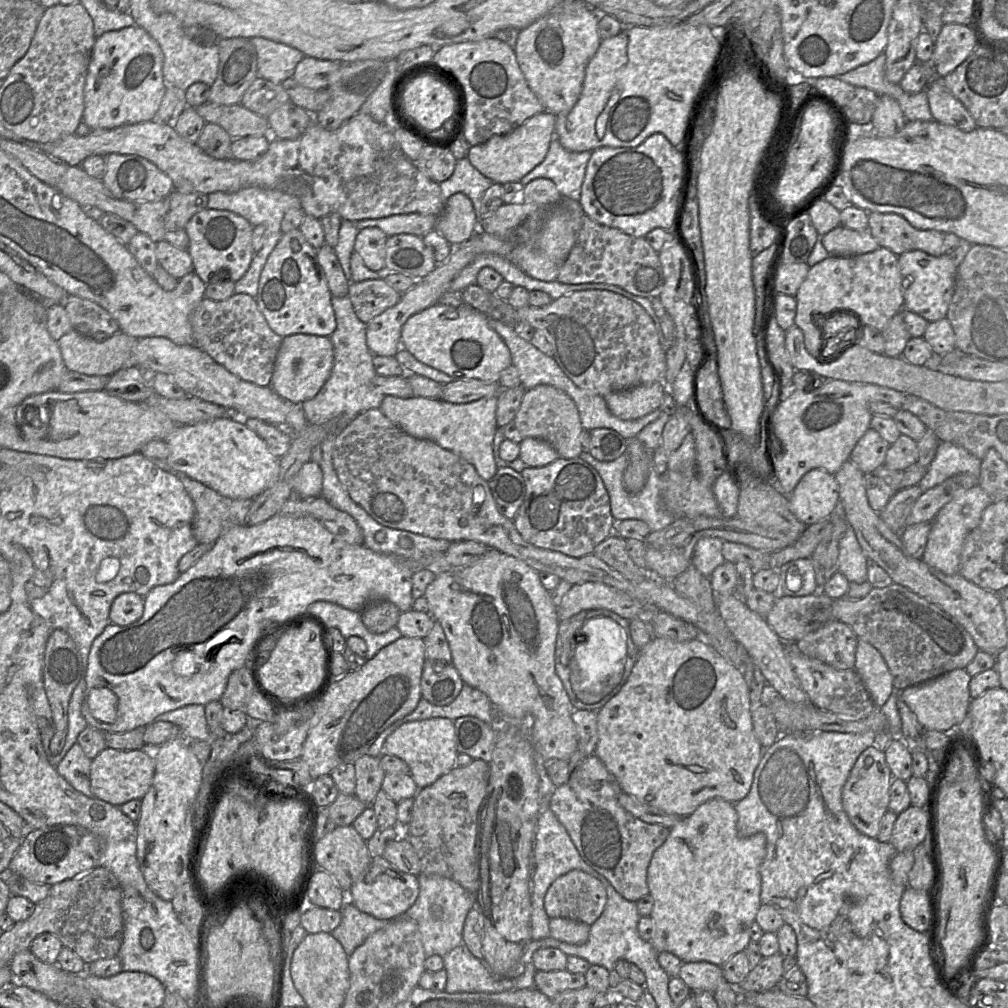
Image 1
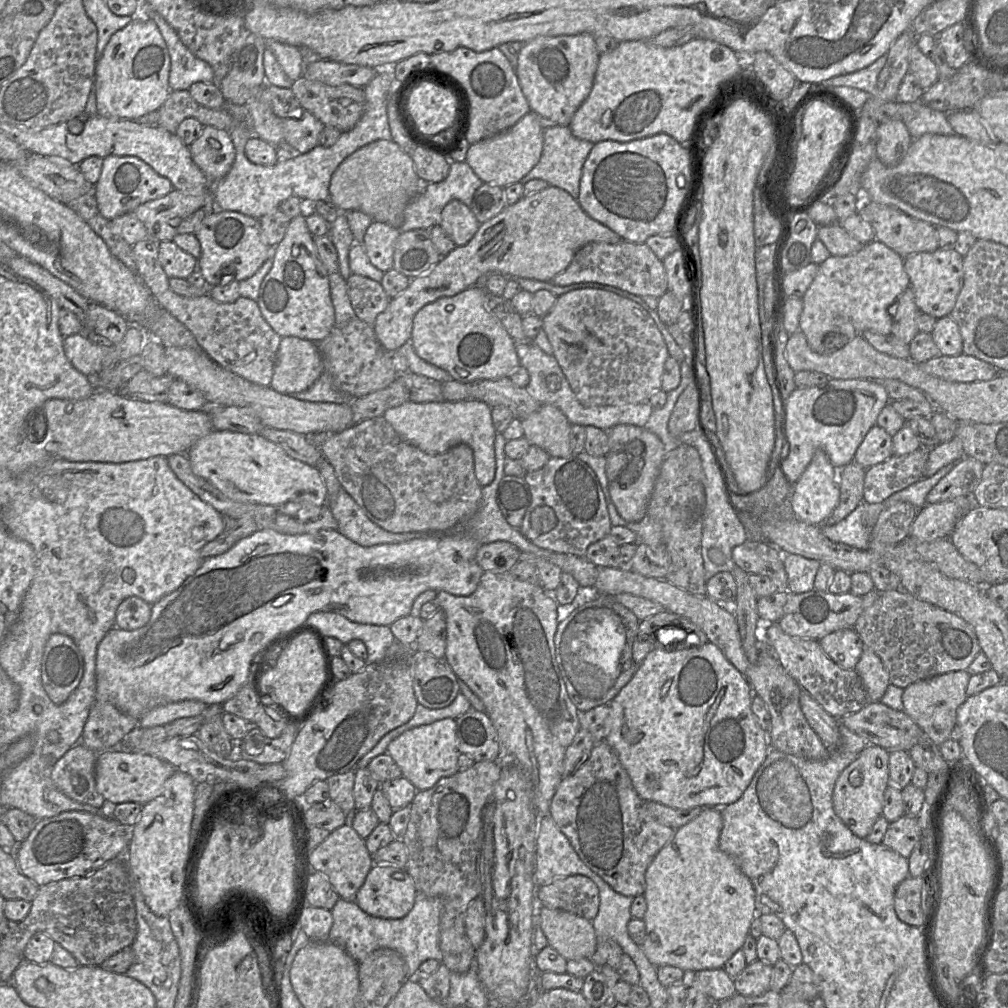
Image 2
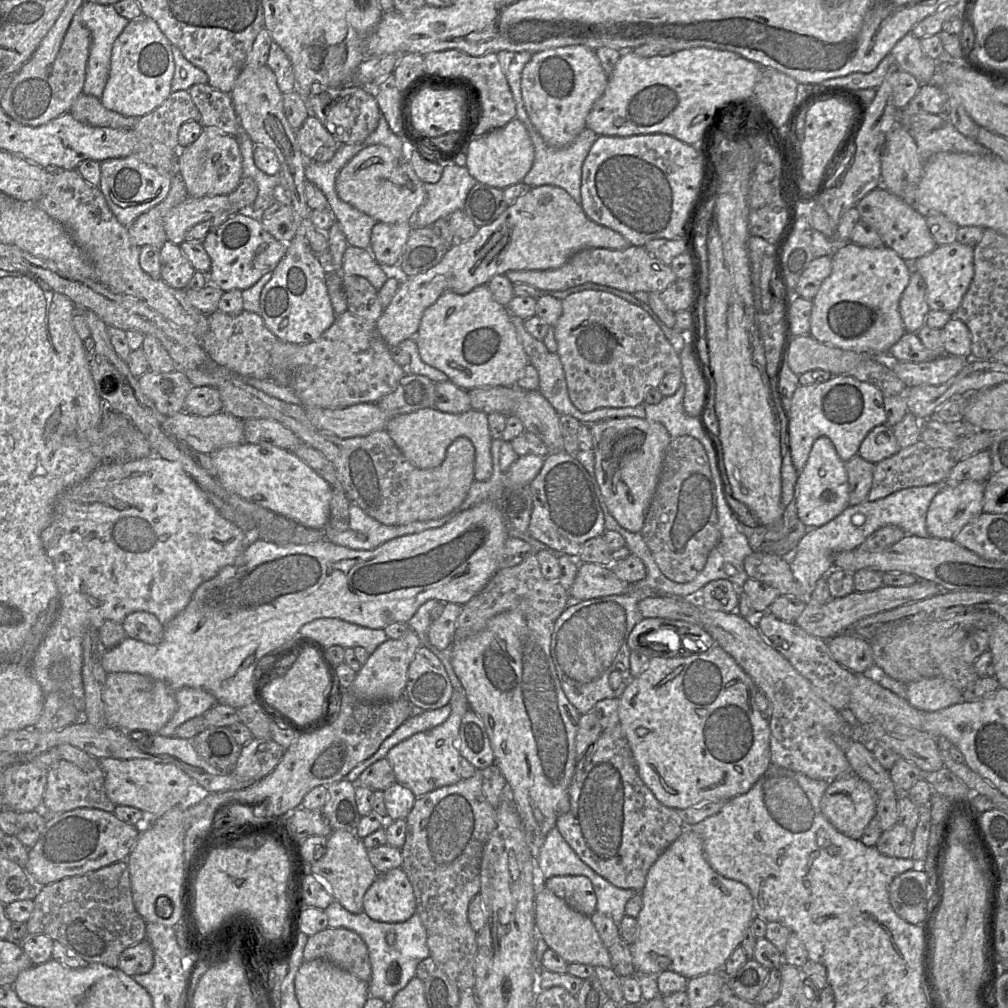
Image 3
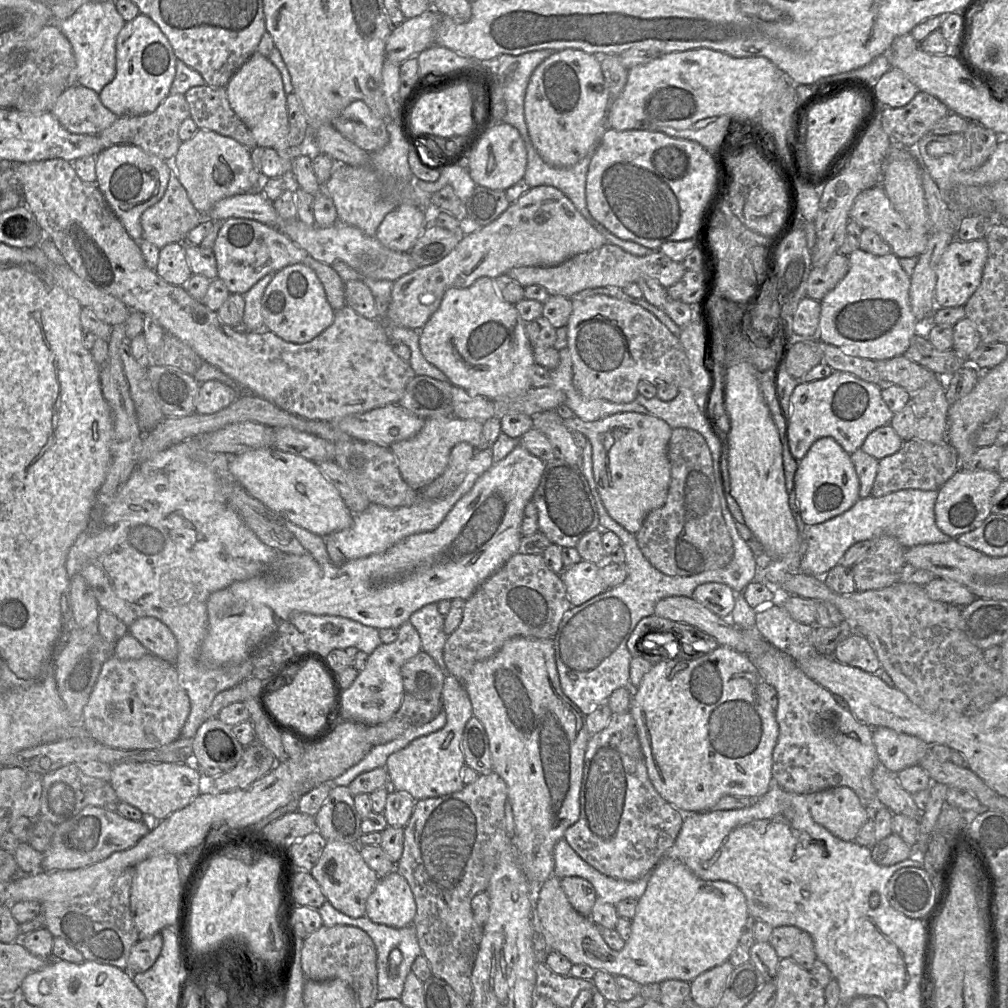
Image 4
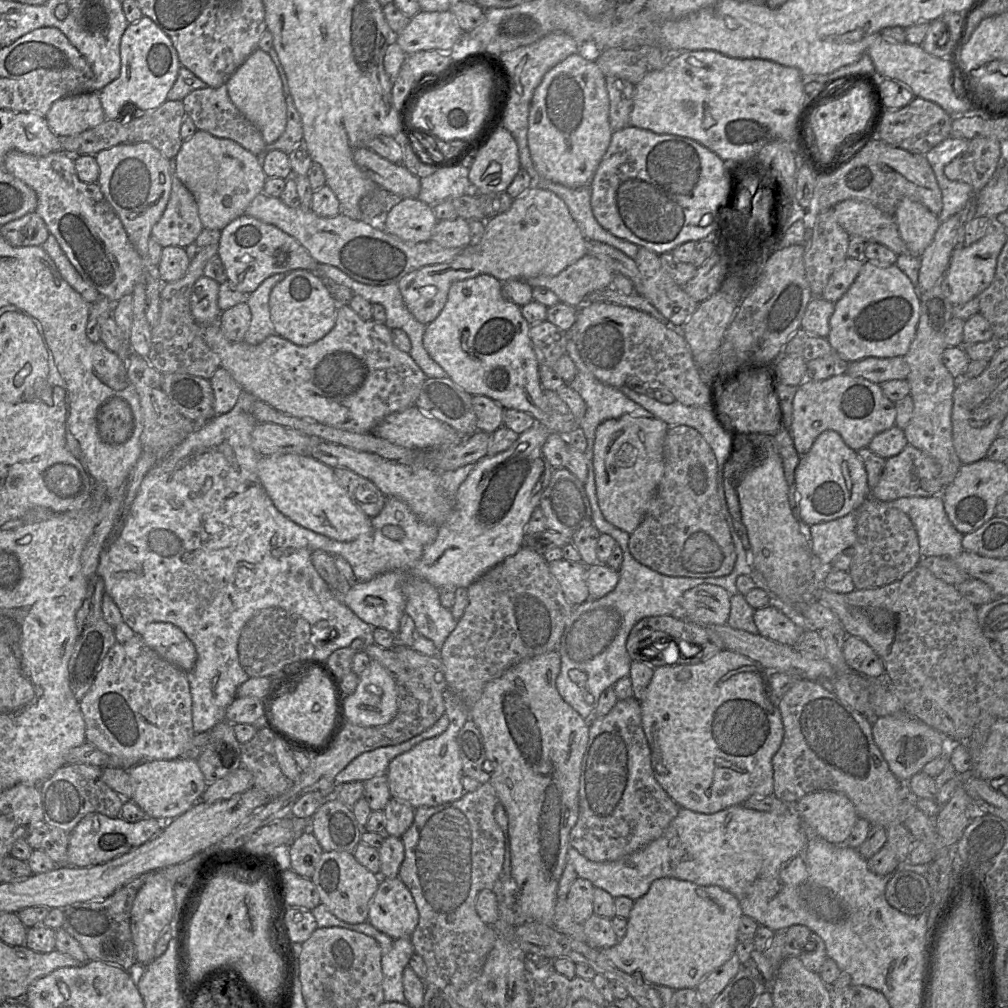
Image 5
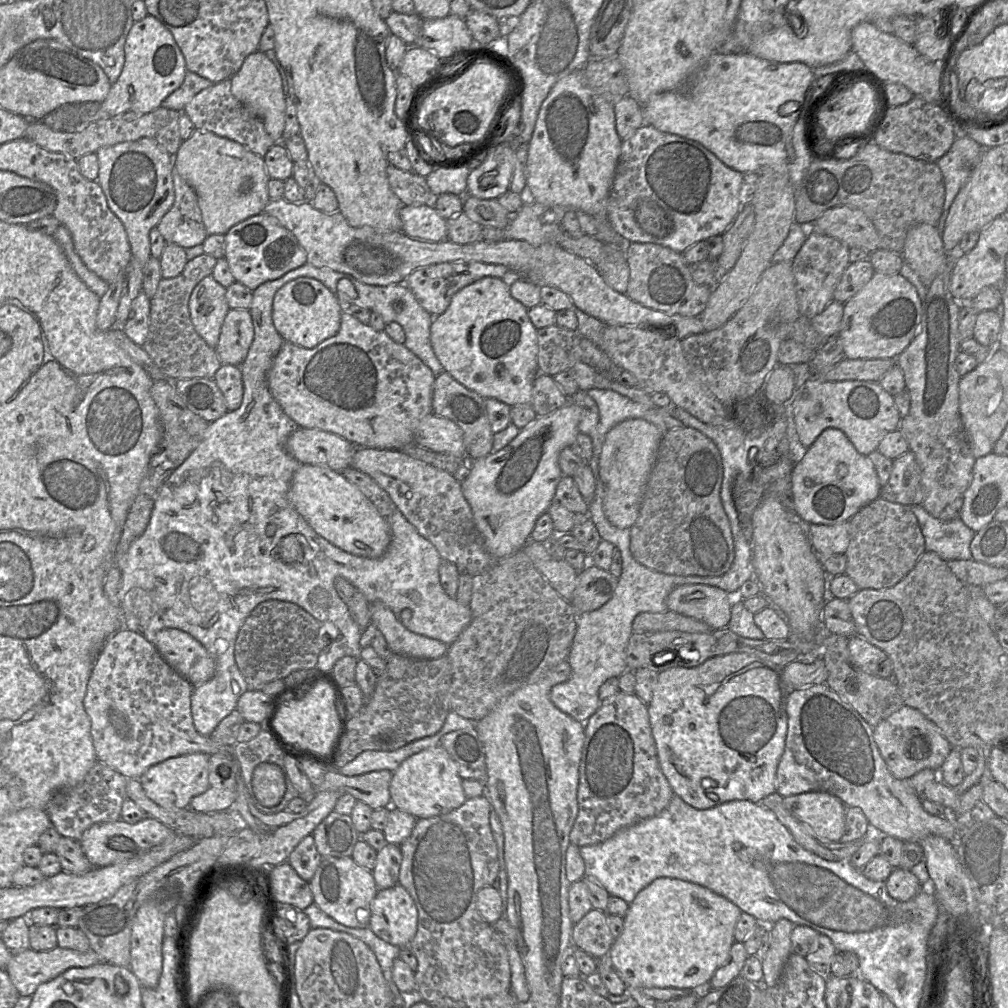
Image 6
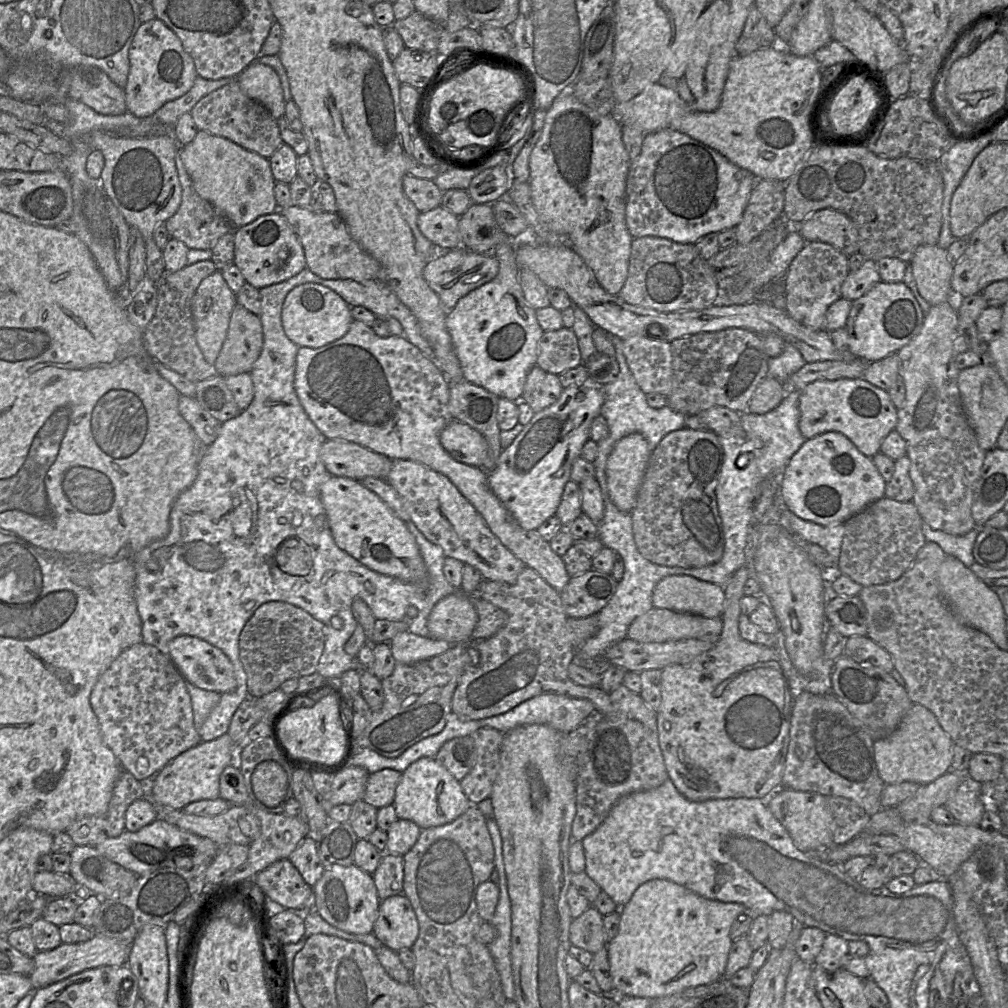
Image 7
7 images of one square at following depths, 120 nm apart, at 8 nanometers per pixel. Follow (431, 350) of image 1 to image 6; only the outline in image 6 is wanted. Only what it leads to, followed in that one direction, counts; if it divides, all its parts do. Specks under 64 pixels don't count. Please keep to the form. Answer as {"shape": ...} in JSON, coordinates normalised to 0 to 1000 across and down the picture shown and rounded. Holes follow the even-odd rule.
{"shape":[[[479,275],[455,288],[443,308],[437,313],[431,313],[427,336],[440,369],[465,387],[506,404],[526,402],[529,380],[536,370],[533,363],[533,326],[524,313],[524,306],[507,294],[503,277]]]}

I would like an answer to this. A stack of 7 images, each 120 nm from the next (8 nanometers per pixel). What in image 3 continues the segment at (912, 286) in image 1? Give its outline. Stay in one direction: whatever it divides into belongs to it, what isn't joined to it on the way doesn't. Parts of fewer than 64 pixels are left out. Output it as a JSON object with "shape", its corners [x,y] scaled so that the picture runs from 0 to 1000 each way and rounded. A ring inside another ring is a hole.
{"shape":[[[947,239],[930,243],[923,251],[907,260],[907,267],[913,271],[919,282],[919,299],[924,309],[946,312],[966,274],[966,245]]]}

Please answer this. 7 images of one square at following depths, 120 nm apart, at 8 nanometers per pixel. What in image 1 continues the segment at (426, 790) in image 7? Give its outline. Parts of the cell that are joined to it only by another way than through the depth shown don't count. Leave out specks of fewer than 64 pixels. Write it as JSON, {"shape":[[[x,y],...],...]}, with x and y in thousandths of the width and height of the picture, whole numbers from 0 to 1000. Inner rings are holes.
{"shape":[[[434,711],[404,716],[382,734],[381,746],[404,757],[407,769],[416,783],[426,780],[452,760],[454,745],[450,715]]]}

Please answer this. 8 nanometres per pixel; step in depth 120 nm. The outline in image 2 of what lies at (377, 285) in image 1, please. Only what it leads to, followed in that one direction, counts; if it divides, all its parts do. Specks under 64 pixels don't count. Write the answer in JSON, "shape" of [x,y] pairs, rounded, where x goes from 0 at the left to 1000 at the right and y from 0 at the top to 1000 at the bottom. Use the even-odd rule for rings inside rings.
{"shape":[[[349,271],[343,282],[352,312],[356,316],[370,323],[374,313],[383,307],[388,296],[377,280],[362,274]]]}

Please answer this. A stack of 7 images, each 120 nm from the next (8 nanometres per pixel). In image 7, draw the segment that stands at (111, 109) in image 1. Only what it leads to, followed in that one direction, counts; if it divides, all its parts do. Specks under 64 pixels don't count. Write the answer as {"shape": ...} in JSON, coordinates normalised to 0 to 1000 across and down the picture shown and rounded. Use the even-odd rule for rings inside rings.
{"shape":[[[157,18],[139,24],[128,48],[128,64],[123,87],[125,106],[126,111],[137,117],[151,116],[164,102],[186,92],[196,75],[179,39]]]}

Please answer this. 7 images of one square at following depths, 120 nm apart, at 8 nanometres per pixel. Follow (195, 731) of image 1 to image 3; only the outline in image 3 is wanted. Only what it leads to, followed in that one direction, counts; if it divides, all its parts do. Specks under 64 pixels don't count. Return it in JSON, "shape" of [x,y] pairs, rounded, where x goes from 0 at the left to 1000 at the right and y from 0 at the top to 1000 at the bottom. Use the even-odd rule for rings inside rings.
{"shape":[[[181,682],[174,686],[176,704],[171,712],[157,725],[161,730],[170,730],[174,723],[194,710],[203,708],[215,696],[214,691],[201,684]]]}

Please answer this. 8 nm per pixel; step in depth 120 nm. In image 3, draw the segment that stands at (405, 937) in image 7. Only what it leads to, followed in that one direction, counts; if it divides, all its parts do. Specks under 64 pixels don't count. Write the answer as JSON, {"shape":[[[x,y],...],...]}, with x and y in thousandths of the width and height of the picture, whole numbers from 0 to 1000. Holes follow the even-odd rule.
{"shape":[[[398,860],[376,867],[363,884],[360,903],[370,913],[395,916],[413,906],[409,877]]]}

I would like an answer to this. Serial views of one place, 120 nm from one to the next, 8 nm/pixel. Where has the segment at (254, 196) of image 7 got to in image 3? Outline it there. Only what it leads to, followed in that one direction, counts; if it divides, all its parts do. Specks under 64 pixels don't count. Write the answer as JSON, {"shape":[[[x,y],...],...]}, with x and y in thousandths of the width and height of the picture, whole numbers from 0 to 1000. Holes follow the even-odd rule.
{"shape":[[[201,126],[192,142],[178,148],[176,173],[182,178],[188,195],[227,193],[241,177],[240,154],[234,136],[216,126]]]}

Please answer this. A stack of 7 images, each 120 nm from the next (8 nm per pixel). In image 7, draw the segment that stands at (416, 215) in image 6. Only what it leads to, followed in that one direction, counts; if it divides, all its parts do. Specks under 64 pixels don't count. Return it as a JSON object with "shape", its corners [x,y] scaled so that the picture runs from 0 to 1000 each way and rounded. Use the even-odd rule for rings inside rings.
{"shape":[[[438,204],[417,211],[414,217],[417,230],[438,249],[459,246],[454,221],[455,215]]]}

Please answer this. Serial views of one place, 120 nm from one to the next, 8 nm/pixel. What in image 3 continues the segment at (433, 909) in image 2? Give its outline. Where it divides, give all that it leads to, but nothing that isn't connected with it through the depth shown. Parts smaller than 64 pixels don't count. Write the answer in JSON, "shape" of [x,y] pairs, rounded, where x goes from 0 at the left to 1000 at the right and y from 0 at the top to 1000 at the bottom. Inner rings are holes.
{"shape":[[[330,893],[321,903],[325,909],[327,921],[343,921],[353,925],[363,936],[368,955],[368,970],[366,973],[366,988],[376,990],[387,996],[392,987],[413,968],[415,956],[427,948],[424,937],[424,925],[413,905],[404,914],[395,916],[376,915],[368,912],[361,904],[351,907],[343,903],[334,893]],[[391,924],[393,933],[390,938],[383,935],[383,928]],[[394,969],[397,974],[387,976],[387,970]]]}

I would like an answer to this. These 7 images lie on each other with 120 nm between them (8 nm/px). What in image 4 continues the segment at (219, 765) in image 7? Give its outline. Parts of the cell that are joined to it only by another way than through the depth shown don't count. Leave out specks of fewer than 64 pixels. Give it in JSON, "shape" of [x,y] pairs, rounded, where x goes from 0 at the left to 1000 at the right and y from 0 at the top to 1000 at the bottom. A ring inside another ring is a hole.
{"shape":[[[127,756],[110,760],[109,778],[119,796],[137,802],[147,813],[162,813],[196,790],[199,768],[190,756]]]}

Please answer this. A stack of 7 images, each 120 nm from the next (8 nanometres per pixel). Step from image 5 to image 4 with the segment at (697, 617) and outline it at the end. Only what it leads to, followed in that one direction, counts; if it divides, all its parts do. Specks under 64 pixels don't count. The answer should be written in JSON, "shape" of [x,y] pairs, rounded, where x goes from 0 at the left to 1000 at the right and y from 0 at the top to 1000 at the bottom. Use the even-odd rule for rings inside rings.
{"shape":[[[702,577],[690,582],[687,593],[717,614],[723,614],[732,589],[722,580]]]}

